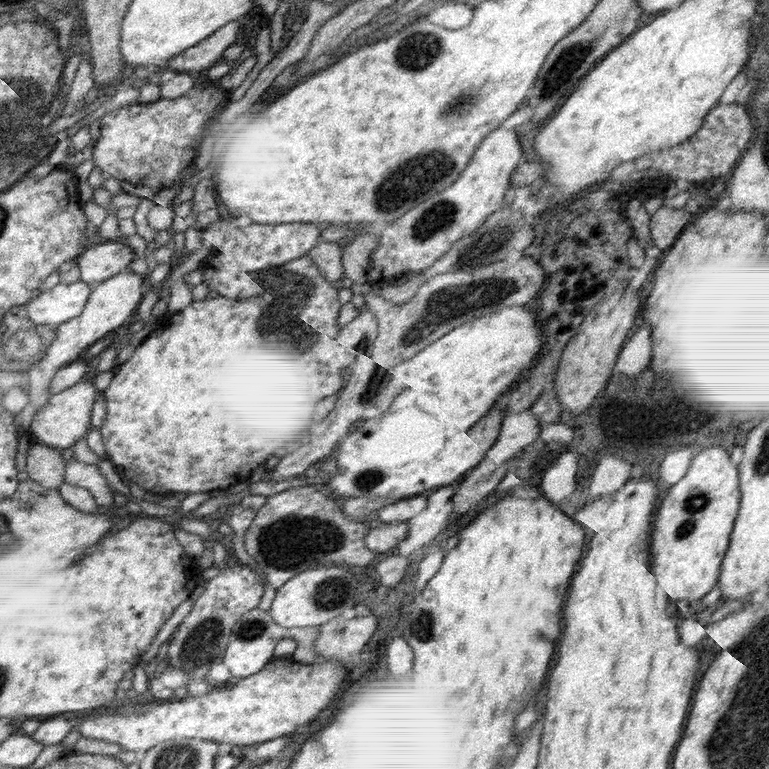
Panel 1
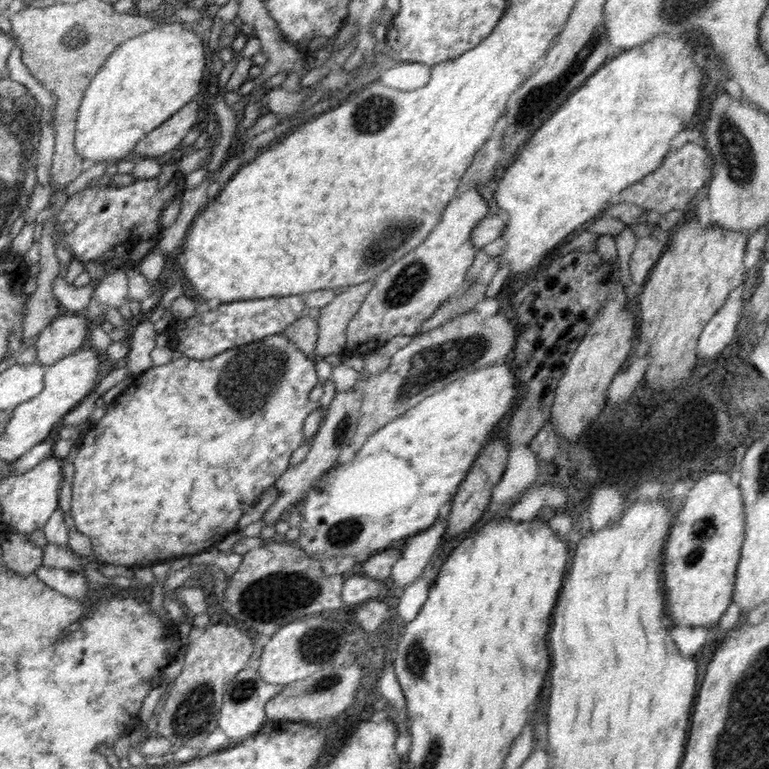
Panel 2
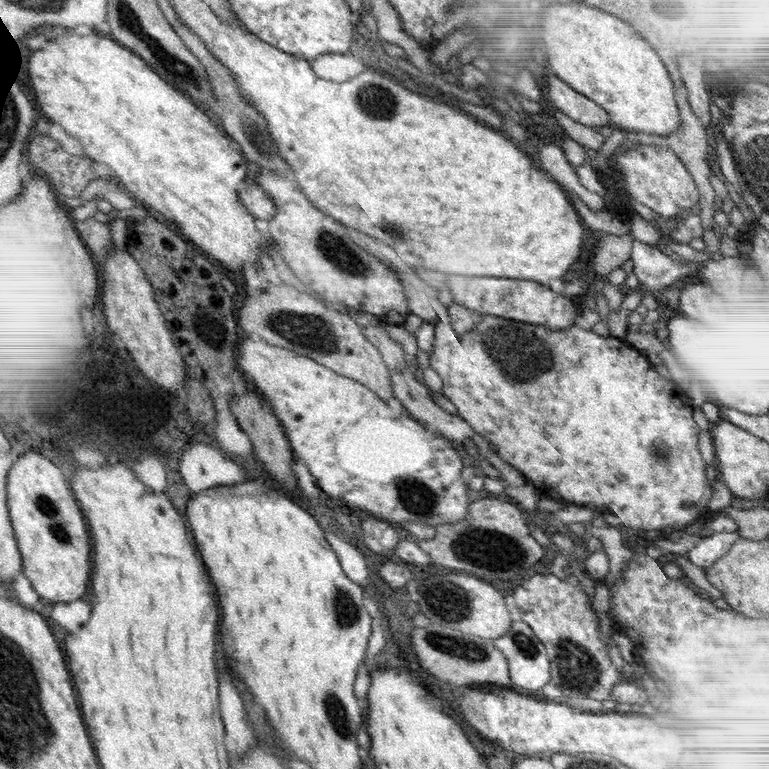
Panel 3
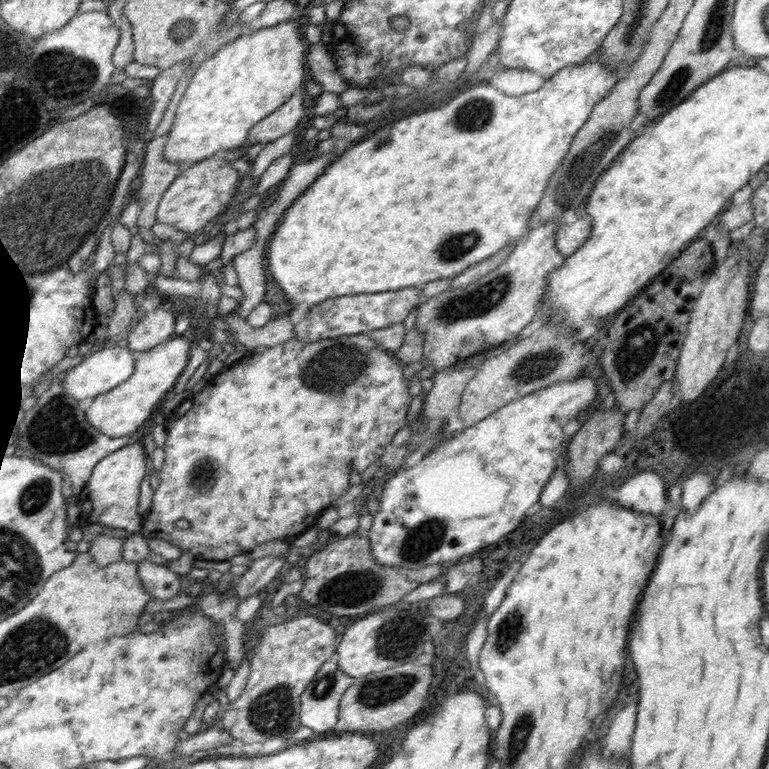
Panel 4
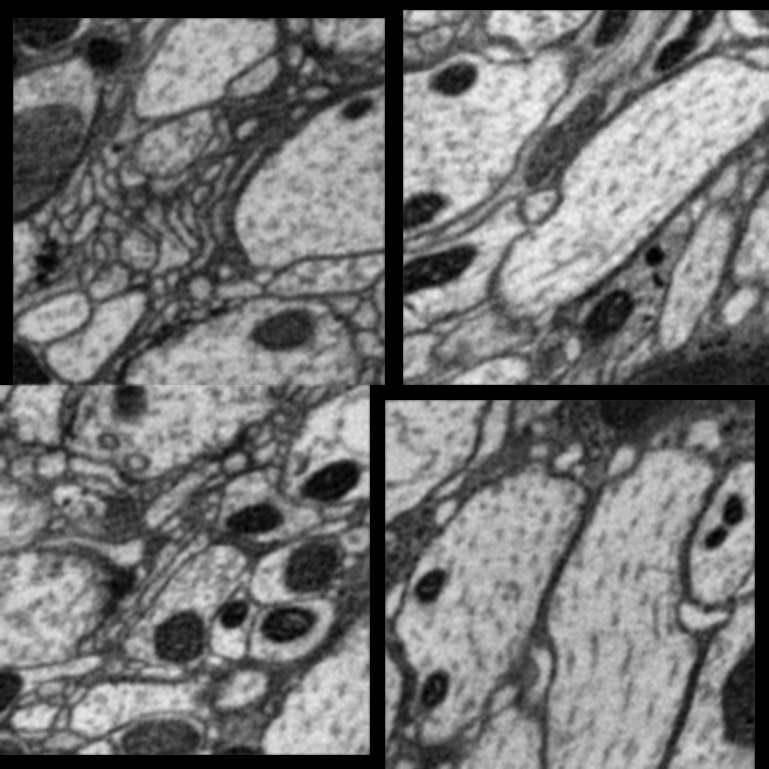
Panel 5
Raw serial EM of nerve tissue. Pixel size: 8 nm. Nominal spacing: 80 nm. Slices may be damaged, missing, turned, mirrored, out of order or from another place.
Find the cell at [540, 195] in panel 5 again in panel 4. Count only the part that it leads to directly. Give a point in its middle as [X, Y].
[569, 237]

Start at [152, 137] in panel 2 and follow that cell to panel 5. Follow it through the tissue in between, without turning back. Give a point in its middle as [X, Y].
[260, 78]

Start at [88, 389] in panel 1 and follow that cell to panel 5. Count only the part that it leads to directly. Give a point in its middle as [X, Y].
[33, 415]

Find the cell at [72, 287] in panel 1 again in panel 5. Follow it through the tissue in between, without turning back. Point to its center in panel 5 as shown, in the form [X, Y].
[60, 316]

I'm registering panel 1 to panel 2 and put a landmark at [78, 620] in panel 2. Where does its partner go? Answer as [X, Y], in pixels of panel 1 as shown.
[94, 545]

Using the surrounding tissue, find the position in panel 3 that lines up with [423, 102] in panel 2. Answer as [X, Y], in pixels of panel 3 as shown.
[321, 92]

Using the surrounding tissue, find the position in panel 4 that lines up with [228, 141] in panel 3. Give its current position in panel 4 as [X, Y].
[610, 174]

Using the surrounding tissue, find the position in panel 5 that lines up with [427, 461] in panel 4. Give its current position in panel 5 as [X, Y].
[353, 396]

